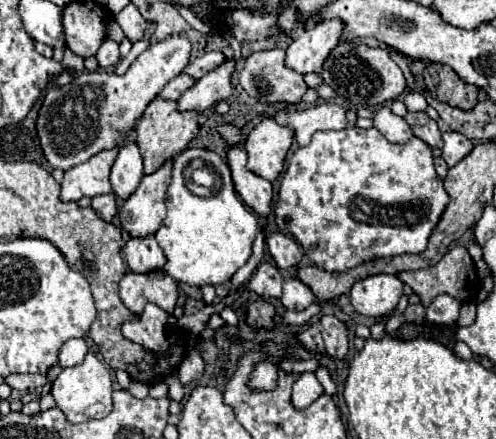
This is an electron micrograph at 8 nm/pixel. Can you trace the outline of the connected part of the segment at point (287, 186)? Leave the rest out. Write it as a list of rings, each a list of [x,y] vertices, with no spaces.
[[[355,126],[355,128],[347,128],[347,130],[339,130],[339,132],[317,132],[309,146],[303,146],[303,148],[293,152],[293,156],[289,160],[287,174],[283,176],[281,186],[279,186],[279,200],[275,204],[275,222],[277,222],[281,232],[285,232],[285,234],[291,232],[291,236],[303,246],[307,258],[315,266],[319,266],[323,270],[329,270],[329,272],[345,272],[349,268],[355,268],[355,266],[359,266],[363,262],[369,262],[369,260],[375,260],[375,258],[399,256],[399,254],[407,254],[407,252],[413,252],[413,254],[423,252],[425,246],[427,246],[429,234],[435,228],[435,224],[439,222],[447,202],[449,202],[449,196],[447,196],[447,192],[443,188],[443,182],[439,180],[439,176],[435,174],[435,168],[433,168],[431,148],[423,140],[413,138],[407,144],[391,144],[375,128],[363,130],[363,128]]]

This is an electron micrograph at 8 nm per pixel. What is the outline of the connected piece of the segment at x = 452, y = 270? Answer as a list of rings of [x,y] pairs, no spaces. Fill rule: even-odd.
[[[455,246],[435,266],[429,266],[425,270],[401,272],[397,276],[421,296],[423,306],[429,306],[431,300],[439,294],[451,294],[461,302],[471,302],[475,298],[469,296],[471,268],[473,260],[469,258],[467,248]]]

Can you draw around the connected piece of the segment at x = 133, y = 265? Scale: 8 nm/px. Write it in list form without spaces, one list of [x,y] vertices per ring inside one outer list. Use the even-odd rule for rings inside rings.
[[[155,236],[129,238],[123,252],[131,272],[137,272],[137,274],[165,272],[165,254],[161,252]]]

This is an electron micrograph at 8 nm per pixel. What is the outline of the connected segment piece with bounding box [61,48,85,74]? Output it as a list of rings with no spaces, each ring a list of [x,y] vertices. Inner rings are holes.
[[[65,48],[65,56],[63,56],[61,64],[63,64],[65,70],[73,70],[73,72],[77,72],[77,74],[81,74],[81,72],[85,70],[85,68],[83,68],[83,58],[77,56],[77,54],[73,54],[69,48]]]

